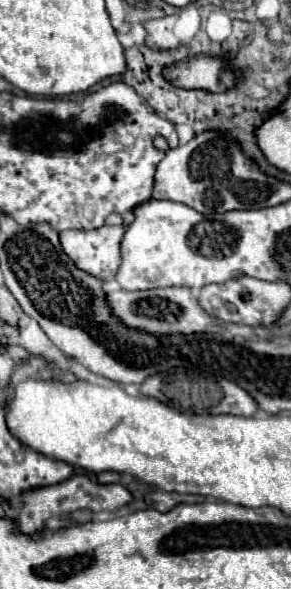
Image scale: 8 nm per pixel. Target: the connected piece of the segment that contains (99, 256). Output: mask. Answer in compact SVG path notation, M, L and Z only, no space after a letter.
M130 210L122 215L122 226L103 225L94 230L62 230L60 232L60 244L66 256L84 272L88 272L94 278L100 280L112 280L116 276L116 270L120 266L120 238L122 232L126 232L128 224L133 222L134 214Z

